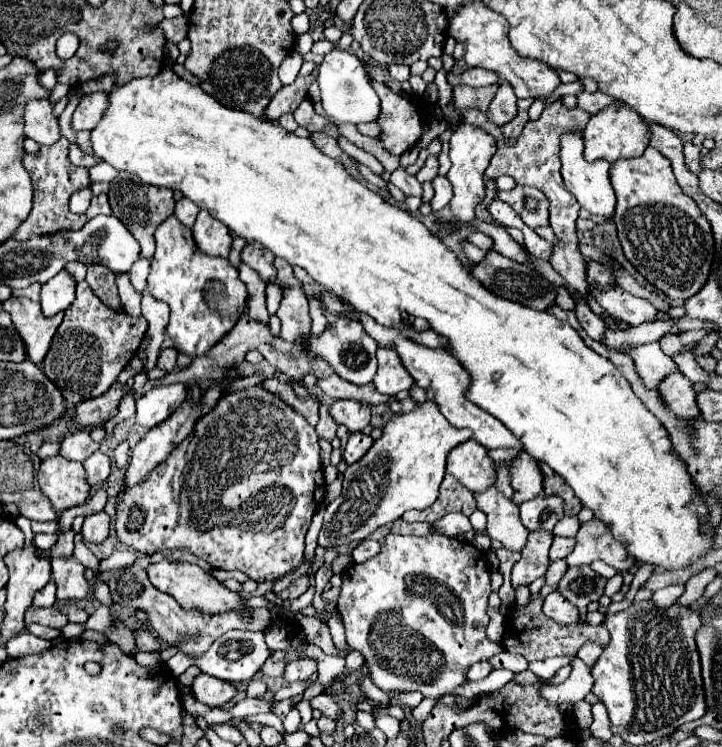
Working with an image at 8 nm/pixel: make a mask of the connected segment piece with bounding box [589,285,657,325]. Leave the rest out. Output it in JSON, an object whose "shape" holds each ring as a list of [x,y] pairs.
{"shape":[[[615,285],[613,289],[589,289],[593,297],[597,297],[597,303],[611,315],[619,317],[621,321],[629,325],[639,325],[645,321],[653,321],[657,309],[639,297],[633,297],[623,287]]]}

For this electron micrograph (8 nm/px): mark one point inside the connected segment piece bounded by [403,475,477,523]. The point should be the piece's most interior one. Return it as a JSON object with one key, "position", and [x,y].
{"position":[454,497]}

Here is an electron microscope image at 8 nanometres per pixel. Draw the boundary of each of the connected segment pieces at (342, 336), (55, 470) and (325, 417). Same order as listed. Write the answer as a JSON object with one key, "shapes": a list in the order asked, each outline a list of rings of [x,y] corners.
{"shapes":[[[[339,317],[323,333],[319,333],[319,335],[309,333],[309,337],[305,337],[305,341],[297,341],[295,347],[303,349],[305,355],[327,361],[341,379],[355,383],[355,385],[371,383],[373,375],[377,371],[377,359],[375,359],[377,341],[373,341],[373,337],[369,337],[365,333],[365,329],[361,329],[361,321],[357,321],[353,317]]],[[[59,455],[41,461],[37,481],[41,493],[51,501],[53,511],[57,513],[85,503],[91,489],[85,481],[85,471],[81,463],[67,461]]],[[[321,405],[321,409],[319,409],[319,423],[317,423],[317,427],[315,427],[315,431],[317,431],[317,435],[319,437],[323,437],[323,439],[327,439],[327,441],[333,441],[335,439],[335,433],[337,433],[337,423],[333,421],[333,417],[329,415],[329,405]]]]}

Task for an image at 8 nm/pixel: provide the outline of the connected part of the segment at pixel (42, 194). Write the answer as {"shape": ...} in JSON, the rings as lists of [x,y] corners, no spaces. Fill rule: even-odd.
{"shape":[[[61,137],[53,145],[41,145],[35,155],[27,153],[23,157],[23,165],[31,175],[35,197],[33,197],[33,211],[31,215],[21,223],[17,233],[13,235],[17,241],[29,241],[29,237],[39,237],[39,235],[53,235],[57,231],[71,231],[71,229],[81,229],[81,225],[87,221],[81,215],[75,215],[69,211],[69,197],[75,191],[87,189],[91,179],[89,171],[85,167],[75,167],[69,157],[69,141]]]}

